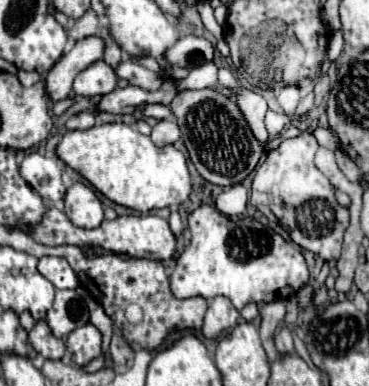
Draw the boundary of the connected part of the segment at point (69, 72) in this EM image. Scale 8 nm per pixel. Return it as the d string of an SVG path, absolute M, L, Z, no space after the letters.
M90 36L90 38L82 38L76 42L76 46L64 54L54 68L48 72L46 78L46 88L48 94L54 102L70 96L72 92L72 82L74 78L86 70L88 66L92 66L94 62L102 60L104 56L104 40L98 36Z

